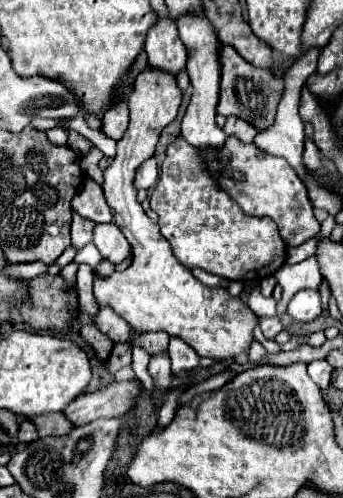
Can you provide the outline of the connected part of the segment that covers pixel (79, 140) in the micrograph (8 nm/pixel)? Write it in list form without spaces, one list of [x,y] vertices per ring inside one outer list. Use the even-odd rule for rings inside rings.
[[[69,130],[69,140],[67,140],[67,144],[69,144],[77,154],[87,154],[89,148],[91,148],[91,142],[89,142],[85,136],[81,136],[79,132],[75,132],[75,130]]]

